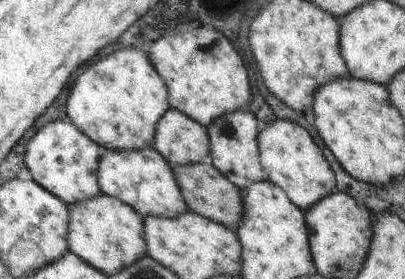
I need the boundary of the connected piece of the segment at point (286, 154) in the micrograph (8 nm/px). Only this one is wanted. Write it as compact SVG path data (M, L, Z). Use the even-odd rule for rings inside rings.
M277 118L270 124L262 125L259 130L257 145L260 166L268 181L282 188L295 206L306 211L335 190L335 174L305 128Z

